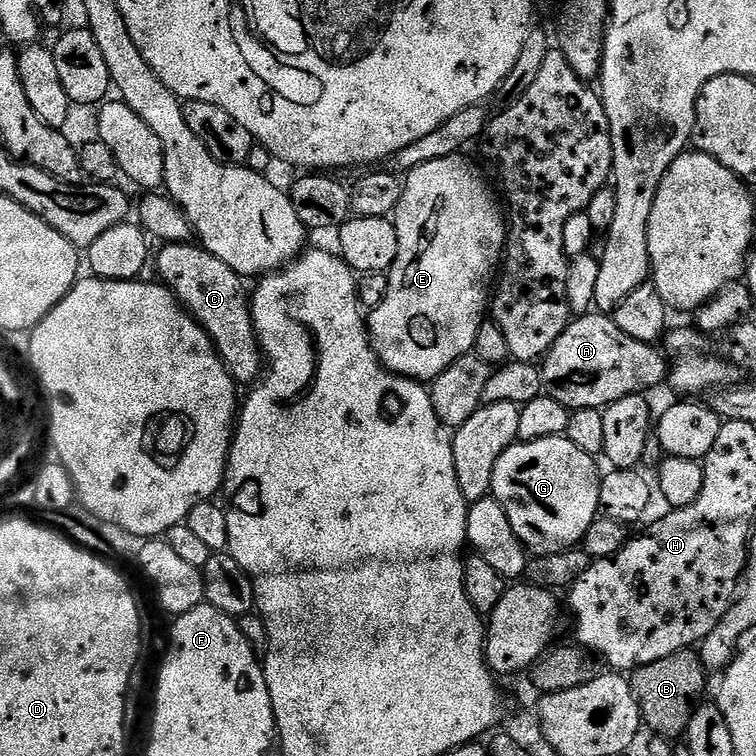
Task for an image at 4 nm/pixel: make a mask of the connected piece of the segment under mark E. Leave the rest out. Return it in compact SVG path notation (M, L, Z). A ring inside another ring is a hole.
M457 154L450 158L437 158L435 162L422 162L422 166L418 166L403 177L400 201L394 213L394 223L398 230L398 258L392 263L391 269L387 273L386 298L382 298L380 305L371 309L366 316L368 337L372 348L385 368L391 372L397 372L400 376L409 376L410 379L421 382L435 380L438 374L442 374L442 370L446 370L451 364L458 362L458 358L469 355L475 349L478 330L484 325L486 313L490 308L490 289L493 287L494 277L501 267L508 238L508 225L501 205L500 208L496 205L495 194L488 189L488 184L480 177L479 170L466 157L467 155Z

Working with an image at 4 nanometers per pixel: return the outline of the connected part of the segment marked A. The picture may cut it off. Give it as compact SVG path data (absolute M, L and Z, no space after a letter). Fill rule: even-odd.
M593 310L586 316L577 316L562 330L558 342L539 365L543 391L550 398L562 402L569 410L574 408L609 408L627 396L648 394L651 388L666 380L666 356L656 344L638 342L630 334L618 330L611 315Z

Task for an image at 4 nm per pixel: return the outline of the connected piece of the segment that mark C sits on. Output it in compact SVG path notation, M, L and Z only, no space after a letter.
M185 242L165 243L161 248L154 256L159 283L172 290L184 311L203 328L237 385L251 385L261 375L262 353L252 321L250 296L244 293L245 281L203 246Z

